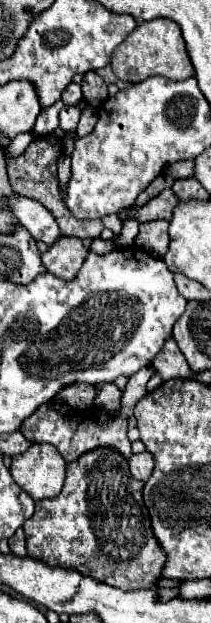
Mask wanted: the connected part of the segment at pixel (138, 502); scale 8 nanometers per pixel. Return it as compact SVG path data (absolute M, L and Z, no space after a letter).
M95 448L67 464L65 486L59 496L35 502L35 514L23 524L29 556L51 566L71 568L97 582L129 590L153 590L159 600L171 600L179 588L159 588L157 580L167 552L153 534L143 504L145 484L131 480L129 460L113 448Z

